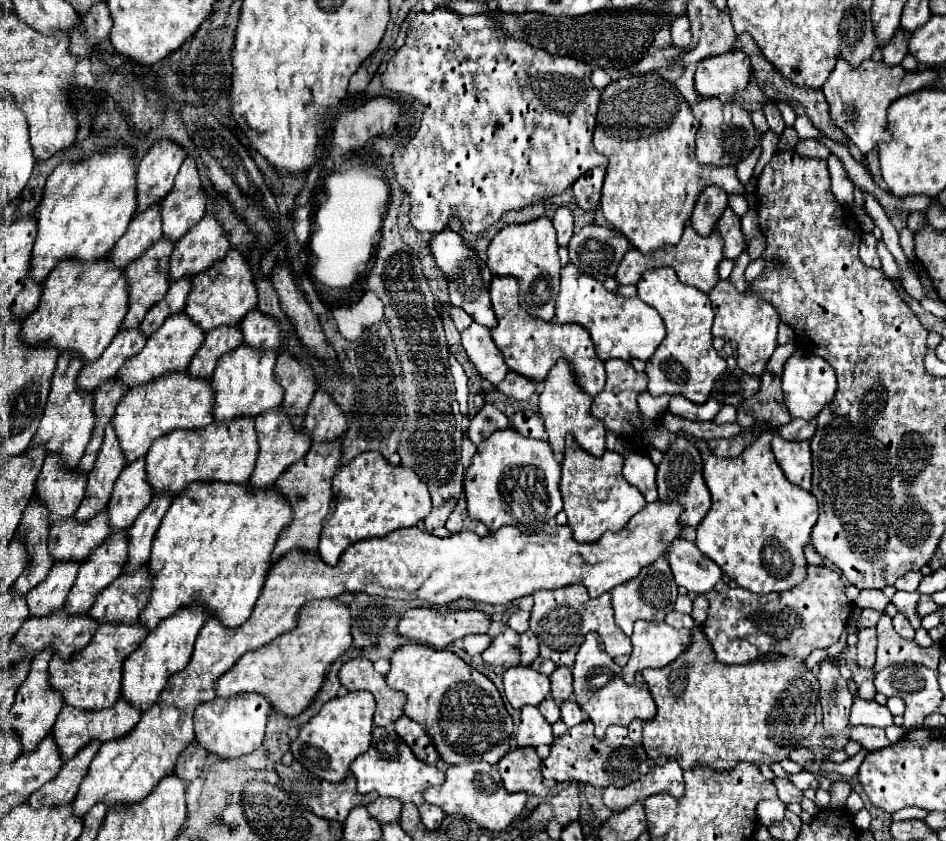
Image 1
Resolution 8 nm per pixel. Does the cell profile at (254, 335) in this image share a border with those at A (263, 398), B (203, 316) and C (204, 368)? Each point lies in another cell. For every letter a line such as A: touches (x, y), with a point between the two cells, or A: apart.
A: touches (260, 350)
B: touches (246, 314)
C: touches (240, 333)

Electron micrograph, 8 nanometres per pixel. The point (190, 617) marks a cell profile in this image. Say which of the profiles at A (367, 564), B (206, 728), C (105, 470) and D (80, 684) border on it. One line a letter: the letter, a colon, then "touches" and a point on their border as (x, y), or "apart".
A: touches (179, 670)
B: apart
C: apart
D: touches (125, 660)

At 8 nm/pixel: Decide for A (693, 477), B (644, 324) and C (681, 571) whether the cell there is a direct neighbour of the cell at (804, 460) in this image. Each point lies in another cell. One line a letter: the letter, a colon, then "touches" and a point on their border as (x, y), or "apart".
A: apart
B: apart
C: apart

